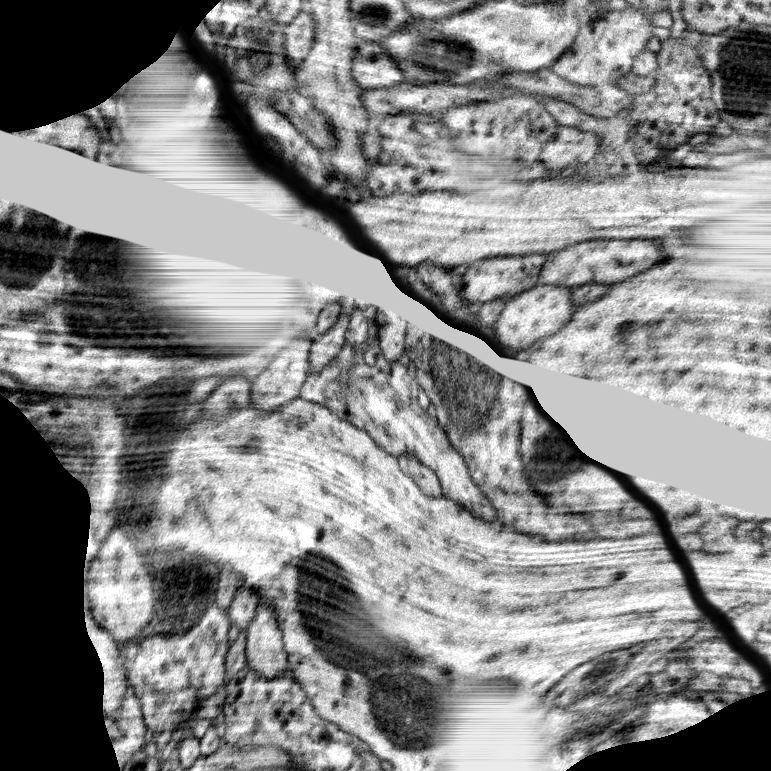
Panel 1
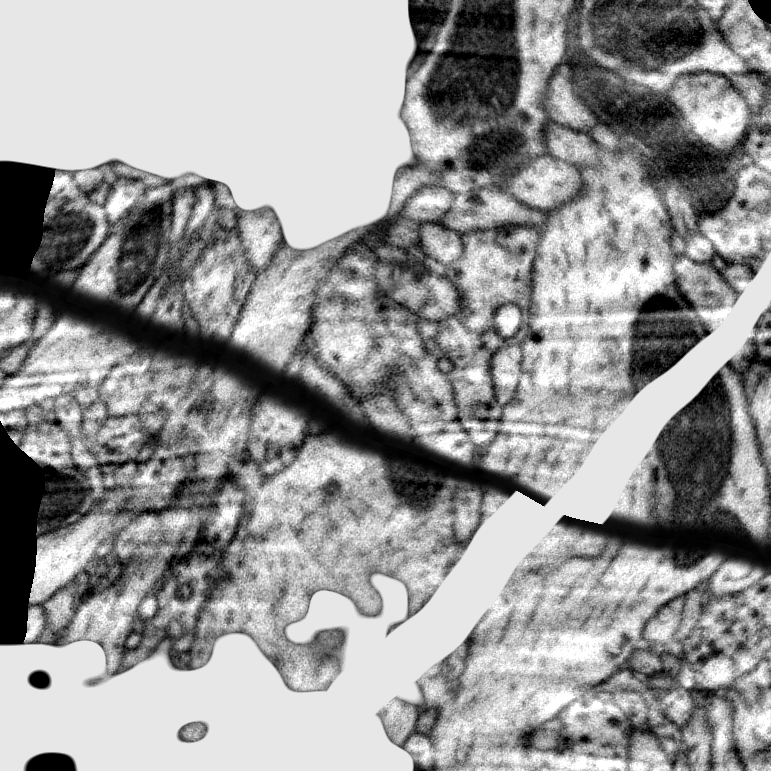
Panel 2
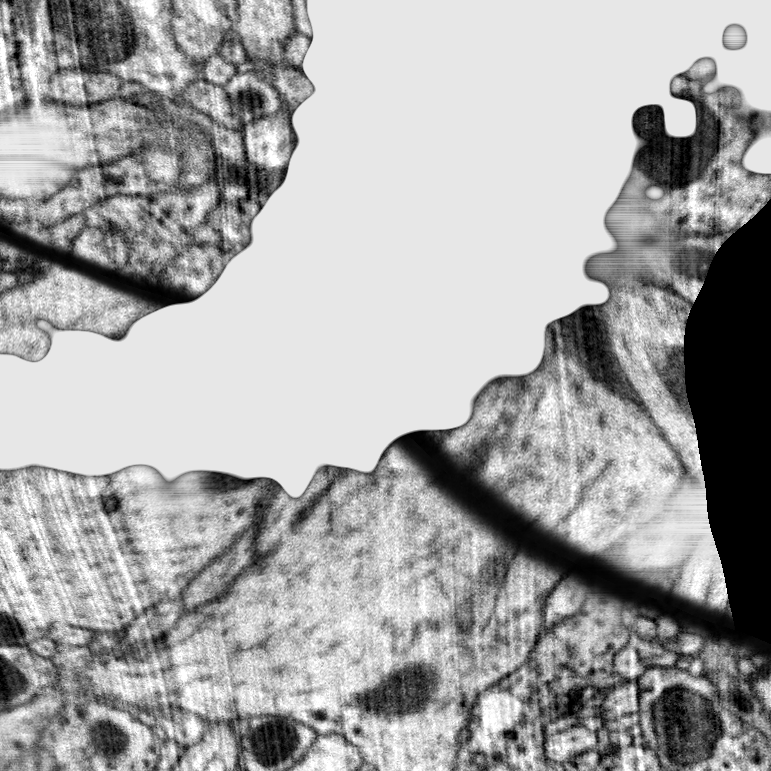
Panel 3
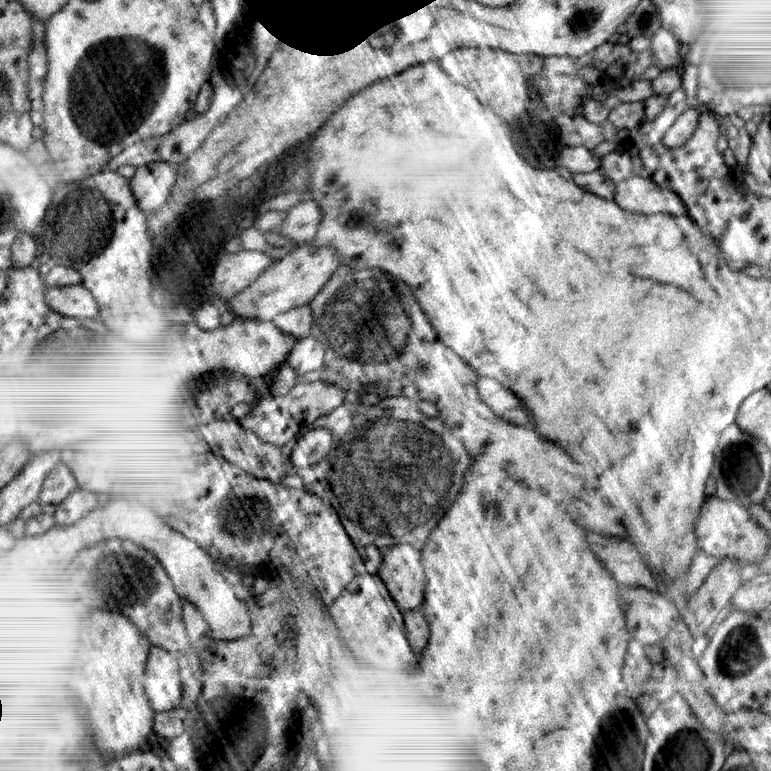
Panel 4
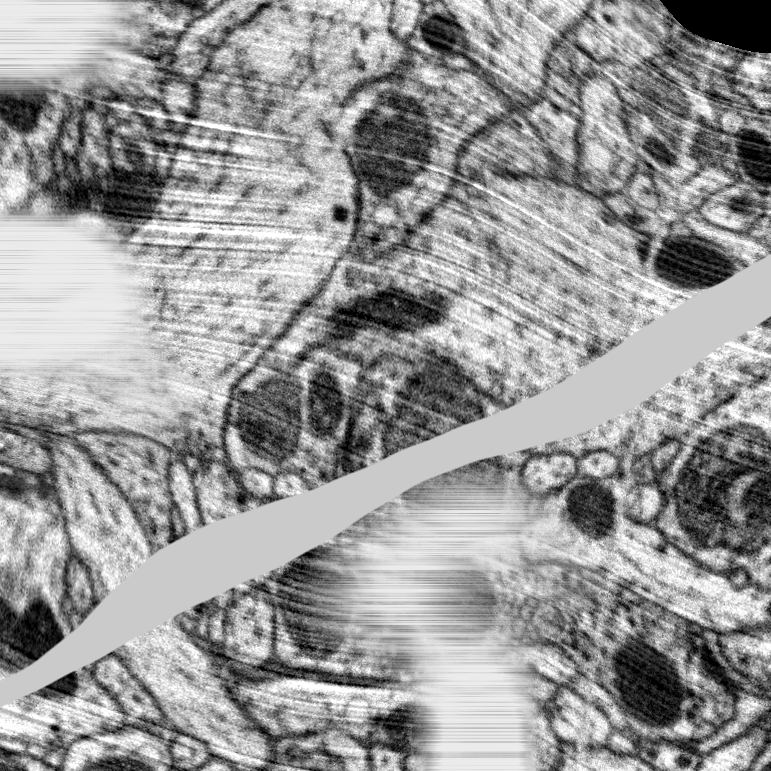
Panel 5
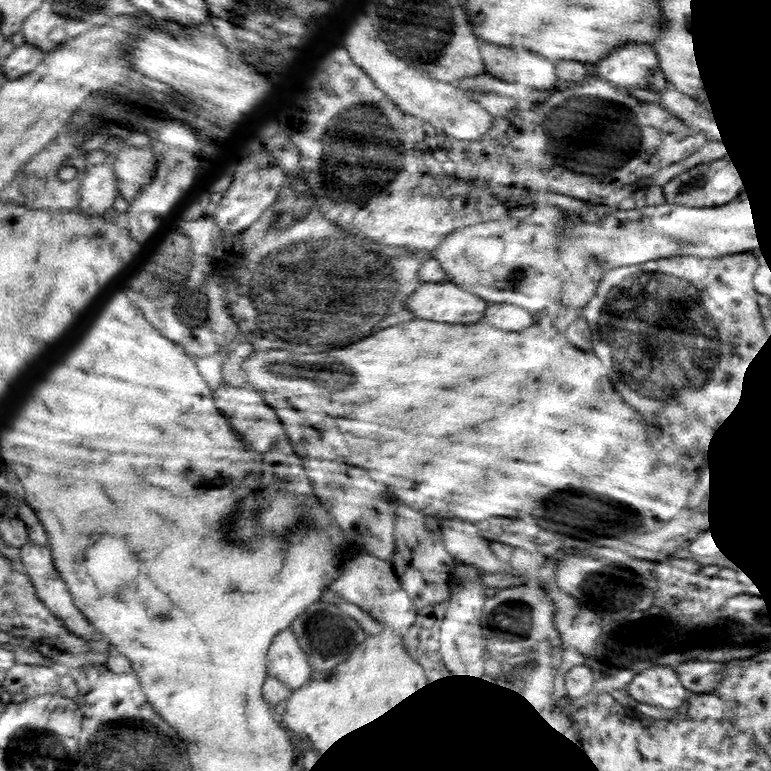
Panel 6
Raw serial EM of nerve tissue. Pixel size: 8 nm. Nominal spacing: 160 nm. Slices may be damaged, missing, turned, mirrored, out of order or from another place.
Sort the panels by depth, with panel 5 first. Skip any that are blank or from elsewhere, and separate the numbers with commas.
5, 6, 4, 3, 1, 2

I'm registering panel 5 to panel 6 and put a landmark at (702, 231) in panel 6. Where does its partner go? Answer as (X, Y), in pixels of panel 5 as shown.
(768, 609)

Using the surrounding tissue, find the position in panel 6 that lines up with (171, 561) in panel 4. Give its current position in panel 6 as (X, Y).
(400, 77)

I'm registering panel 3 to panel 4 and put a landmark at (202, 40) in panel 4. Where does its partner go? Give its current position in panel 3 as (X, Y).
(695, 221)

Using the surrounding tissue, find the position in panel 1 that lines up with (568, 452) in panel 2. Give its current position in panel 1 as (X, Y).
(431, 573)

